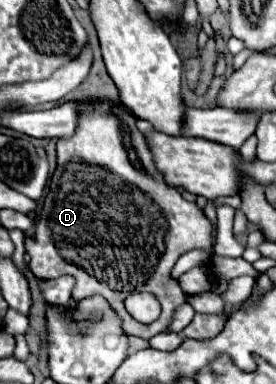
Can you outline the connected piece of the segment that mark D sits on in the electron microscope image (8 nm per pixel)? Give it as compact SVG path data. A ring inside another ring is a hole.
M94 102L98 106L96 112L84 112L76 134L72 138L60 138L56 144L56 170L50 178L48 192L42 198L40 212L36 210L32 212L32 216L28 216L34 222L34 234L24 238L26 252L30 254L28 266L34 276L46 280L72 274L76 278L76 286L72 290L74 300L102 294L120 314L126 334L150 340L152 336L168 328L176 308L186 302L188 294L182 290L180 280L174 280L170 276L178 256L194 248L210 250L214 224L208 220L204 210L198 208L196 202L184 200L180 192L172 188L164 180L164 176L160 176L160 172L156 172L156 164L152 164L152 152L148 152L148 142L144 134L136 128L136 120L126 112L110 116L104 102ZM130 292L156 294L162 306L160 318L152 324L142 324L134 320L124 308L124 300Z

